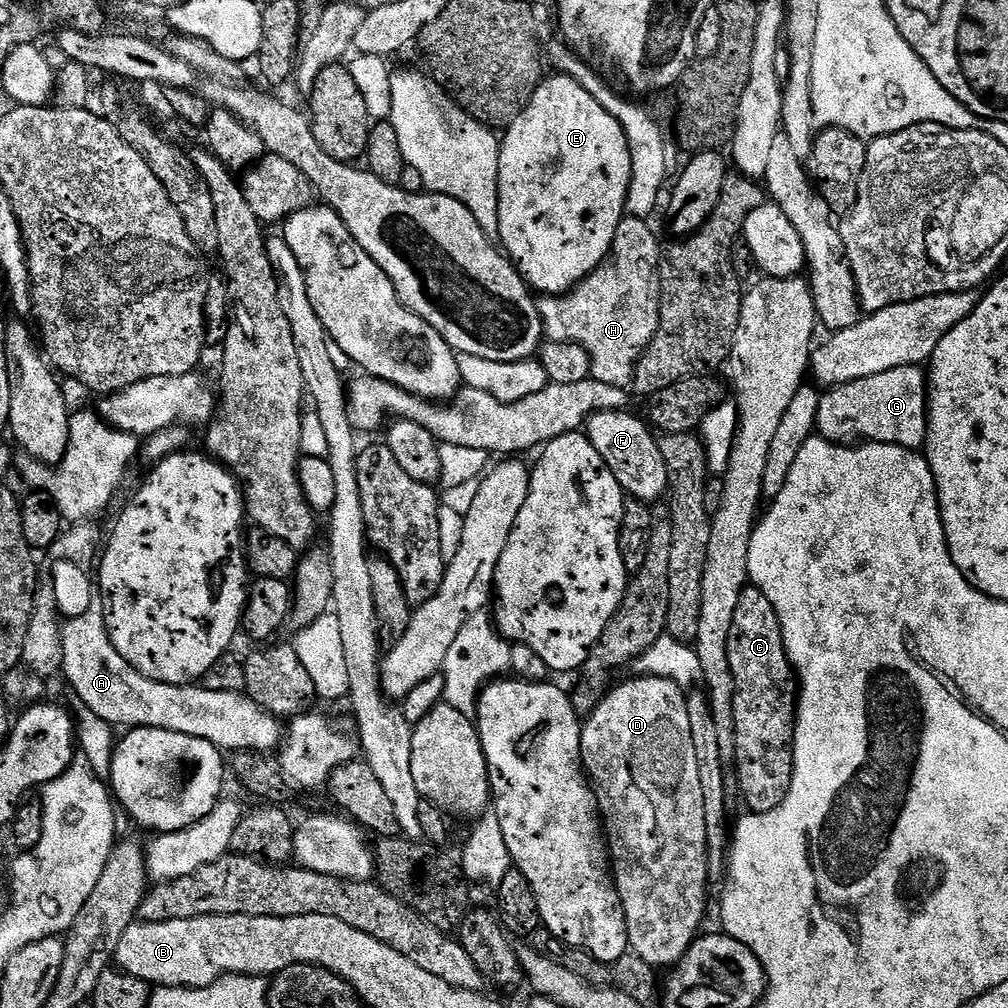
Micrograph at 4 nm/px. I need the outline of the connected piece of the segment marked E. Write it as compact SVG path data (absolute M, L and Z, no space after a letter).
M552 74L541 80L538 90L530 98L526 110L503 133L500 156L499 243L502 245L508 259L515 264L517 271L524 277L524 281L530 289L535 290L537 293L544 292L540 294L543 294L545 297L563 296L564 293L571 292L576 285L583 282L591 272L595 271L596 268L609 259L612 243L616 238L616 231L620 221L625 219L629 187L626 183L626 173L631 166L631 158L628 155L627 138L623 127L574 78Z

